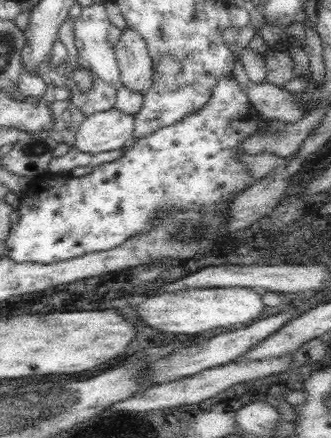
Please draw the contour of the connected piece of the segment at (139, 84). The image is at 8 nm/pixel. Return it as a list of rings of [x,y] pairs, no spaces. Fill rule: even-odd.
[[[125,28],[115,44],[121,71],[120,85],[139,93],[147,93],[153,83],[154,66],[145,39],[132,28]]]

